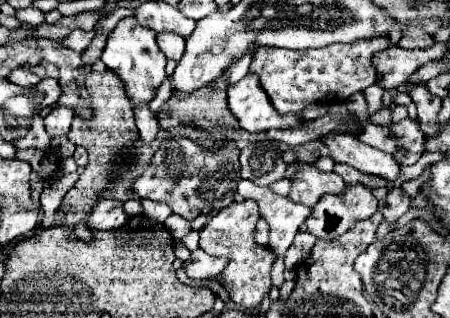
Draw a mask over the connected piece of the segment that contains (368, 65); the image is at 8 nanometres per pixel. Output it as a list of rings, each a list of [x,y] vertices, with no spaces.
[[[386,37],[362,39],[352,43],[336,43],[322,49],[258,49],[252,57],[250,73],[258,75],[260,87],[266,91],[274,109],[282,115],[298,113],[312,103],[332,103],[348,101],[354,93],[378,81],[376,69],[372,65],[372,55],[390,47]]]

